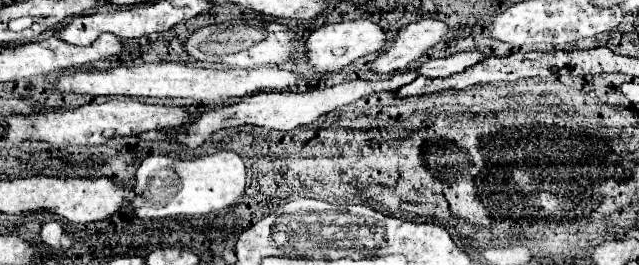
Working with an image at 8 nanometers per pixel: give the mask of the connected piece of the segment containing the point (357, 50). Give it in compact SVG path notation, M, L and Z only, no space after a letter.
M356 19L356 21L318 27L316 31L310 33L306 41L306 51L308 51L312 71L320 75L328 75L340 71L342 67L356 61L358 57L364 57L368 53L378 53L380 49L384 49L384 45L386 45L386 31L380 25L372 23L370 19Z

